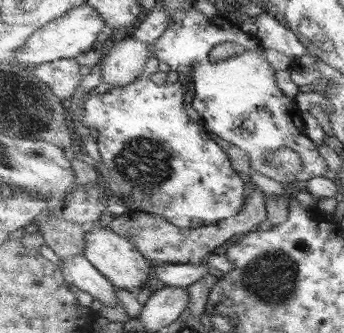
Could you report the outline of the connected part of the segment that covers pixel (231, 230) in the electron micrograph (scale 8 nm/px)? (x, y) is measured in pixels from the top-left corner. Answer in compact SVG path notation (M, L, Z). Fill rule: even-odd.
M251 181L252 183L252 189L253 191L250 193L250 195L246 196L246 204L244 204L244 206L242 206L242 210L240 210L240 212L238 212L238 214L228 217L227 219L224 220L220 220L219 223L216 224L211 224L208 226L203 226L200 228L180 228L179 226L176 226L172 223L170 223L169 220L166 220L166 217L162 216L162 215L153 215L147 212L142 212L142 211L136 211L136 210L132 210L130 208L128 208L124 213L122 213L121 215L115 216L113 218L113 220L107 224L103 224L100 220L96 221L96 222L92 222L92 223L87 223L85 225L85 230L88 231L92 231L92 229L94 229L94 227L100 225L100 227L104 227L107 229L112 229L112 231L122 235L122 236L127 236L128 239L130 239L132 241L132 243L135 244L136 249L139 250L140 253L143 254L144 257L147 257L148 259L150 259L152 262L154 262L155 264L161 264L161 263L170 263L170 264L198 264L198 266L200 266L200 264L207 264L207 260L210 256L214 255L216 250L218 250L218 248L220 248L220 246L222 246L222 244L226 244L226 242L228 242L228 240L230 240L230 238L234 238L234 236L236 236L236 234L244 234L246 237L248 236L249 233L251 233L252 231L258 230L260 224L262 224L262 222L266 222L266 220L268 220L268 209L267 209L267 204L266 204L266 200L267 200L267 195L262 192L262 190L260 189L260 187L258 187L254 182Z

